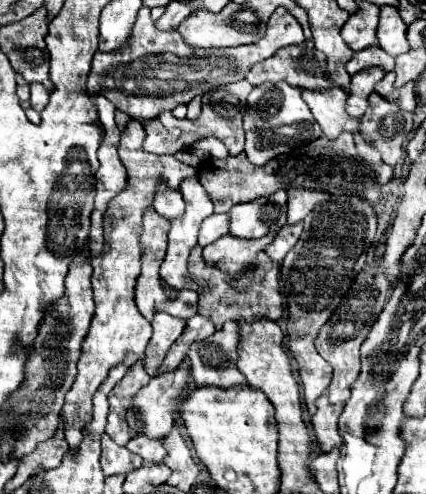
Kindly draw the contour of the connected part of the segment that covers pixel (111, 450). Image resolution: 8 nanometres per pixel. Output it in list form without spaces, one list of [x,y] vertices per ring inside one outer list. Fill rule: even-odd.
[[[103,434],[101,436],[101,466],[105,476],[113,474],[129,474],[131,470],[139,468],[143,464],[143,458],[139,454],[133,454],[125,446],[119,446],[111,436]]]

